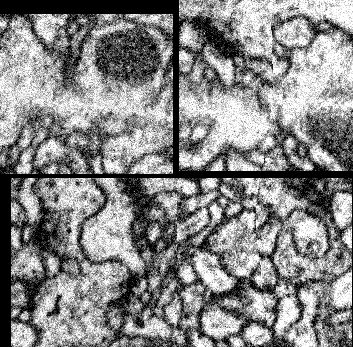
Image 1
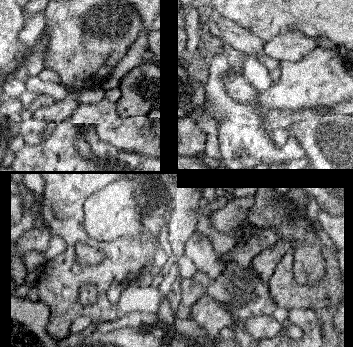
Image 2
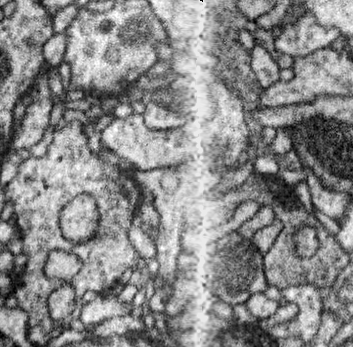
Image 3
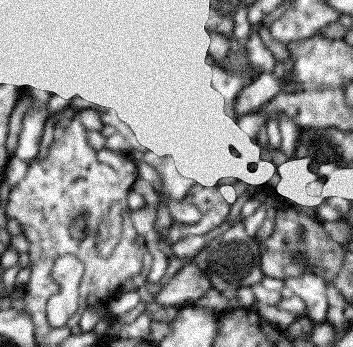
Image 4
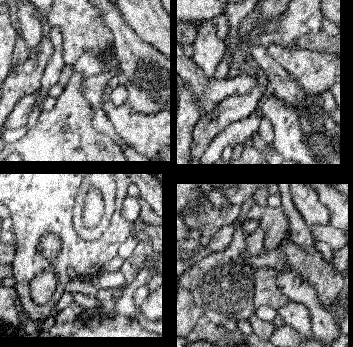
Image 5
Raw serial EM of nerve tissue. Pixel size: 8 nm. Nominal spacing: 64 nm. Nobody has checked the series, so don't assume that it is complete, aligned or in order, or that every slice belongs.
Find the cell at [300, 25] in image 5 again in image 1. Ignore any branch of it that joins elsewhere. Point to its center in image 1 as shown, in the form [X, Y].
[299, 32]

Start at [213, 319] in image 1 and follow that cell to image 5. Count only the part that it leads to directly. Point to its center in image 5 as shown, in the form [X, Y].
[181, 320]

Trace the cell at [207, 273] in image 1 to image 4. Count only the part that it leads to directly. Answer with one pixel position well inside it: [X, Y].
[187, 215]

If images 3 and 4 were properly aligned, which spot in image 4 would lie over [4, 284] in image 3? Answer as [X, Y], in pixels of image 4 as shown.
[7, 288]

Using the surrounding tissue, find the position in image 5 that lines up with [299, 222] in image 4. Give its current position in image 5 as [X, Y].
[301, 247]

